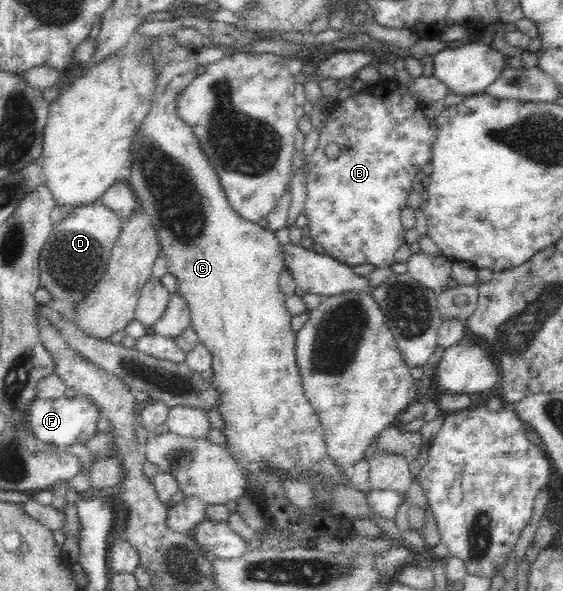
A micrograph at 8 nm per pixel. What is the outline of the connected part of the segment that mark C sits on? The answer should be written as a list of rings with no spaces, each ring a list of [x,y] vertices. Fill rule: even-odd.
[[[173,35],[160,36],[160,38],[146,38],[146,40],[142,41],[139,45],[140,47],[137,48],[138,51],[150,51],[150,53],[154,55],[154,59],[156,59],[154,60],[154,65],[156,65],[156,69],[158,69],[158,76],[152,97],[151,111],[145,116],[146,120],[144,120],[144,124],[140,126],[140,130],[134,134],[134,144],[131,146],[130,157],[131,175],[129,176],[128,183],[135,192],[140,205],[152,219],[161,246],[161,256],[165,257],[168,262],[168,272],[177,279],[177,293],[188,305],[191,316],[191,327],[196,331],[198,342],[204,345],[212,355],[211,369],[213,375],[210,381],[212,381],[212,385],[214,385],[214,389],[218,391],[218,397],[220,397],[220,404],[216,406],[216,410],[220,413],[224,422],[222,435],[225,437],[226,450],[234,457],[239,472],[247,479],[247,494],[253,500],[258,500],[260,506],[262,506],[262,510],[264,510],[264,521],[266,521],[267,526],[264,531],[256,531],[254,538],[261,541],[261,548],[267,548],[264,546],[262,537],[276,533],[282,535],[284,539],[287,539],[286,542],[290,550],[294,548],[317,548],[316,546],[319,544],[318,541],[322,536],[324,536],[324,538],[340,538],[341,541],[344,541],[348,536],[353,534],[353,521],[352,519],[346,518],[344,514],[336,511],[336,505],[332,503],[332,492],[334,492],[334,487],[352,486],[352,482],[350,481],[349,473],[342,473],[342,470],[336,467],[332,457],[328,454],[322,425],[318,422],[318,417],[316,413],[314,413],[312,405],[310,405],[308,399],[306,399],[304,389],[302,389],[302,379],[300,379],[300,371],[296,364],[295,332],[291,329],[292,315],[289,314],[286,308],[285,294],[279,287],[279,276],[285,270],[283,246],[278,242],[278,239],[276,239],[274,235],[275,231],[270,231],[264,223],[254,223],[242,219],[242,217],[236,214],[236,211],[230,207],[230,203],[228,203],[228,199],[226,199],[226,193],[224,193],[222,187],[220,187],[216,169],[208,163],[208,159],[206,159],[206,155],[202,153],[202,149],[200,149],[197,139],[194,137],[193,132],[191,132],[191,128],[184,124],[178,117],[177,98],[179,94],[182,94],[184,88],[197,76],[196,70],[198,70],[199,66],[199,52],[182,48]],[[271,468],[275,469],[273,474],[268,470]],[[278,469],[281,469],[282,473],[288,473],[290,477],[282,479],[280,476],[277,476],[276,471],[278,471]],[[288,480],[307,482],[307,484],[313,488],[314,495],[316,496],[315,502],[317,502],[317,504],[310,513],[308,513],[308,511],[302,513],[298,507],[290,502],[288,495],[286,495],[284,491],[284,484],[286,484]]]

